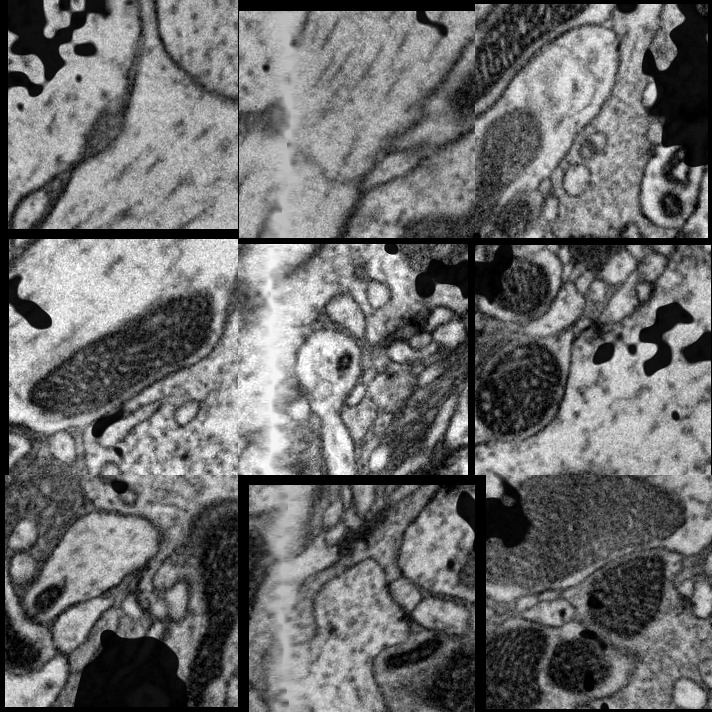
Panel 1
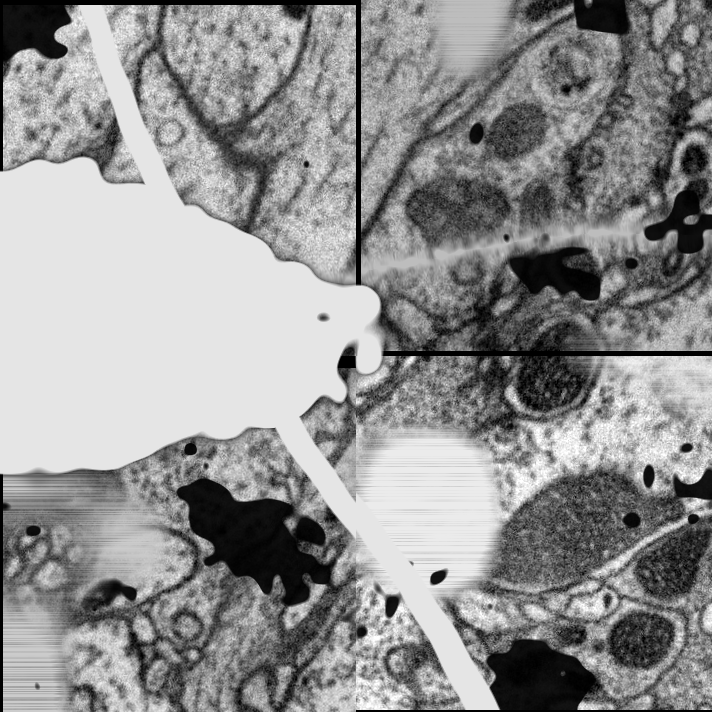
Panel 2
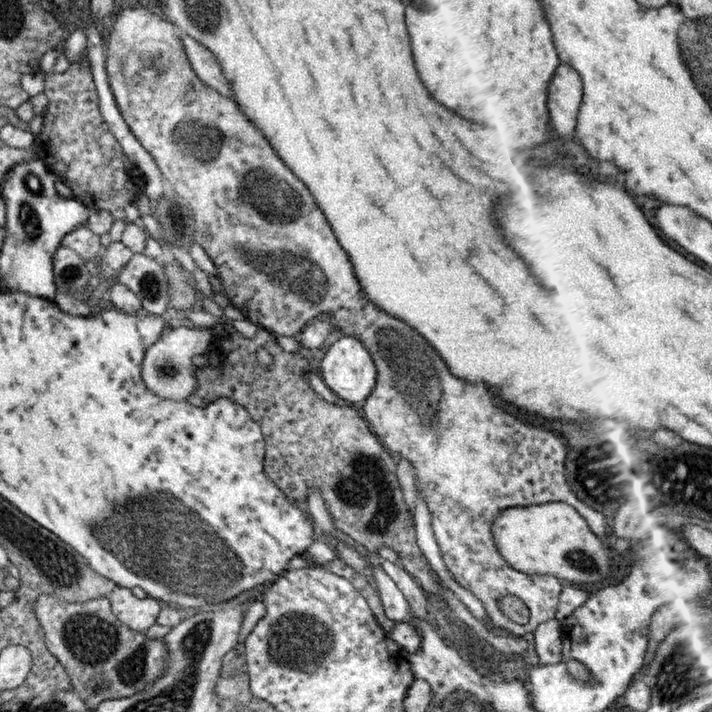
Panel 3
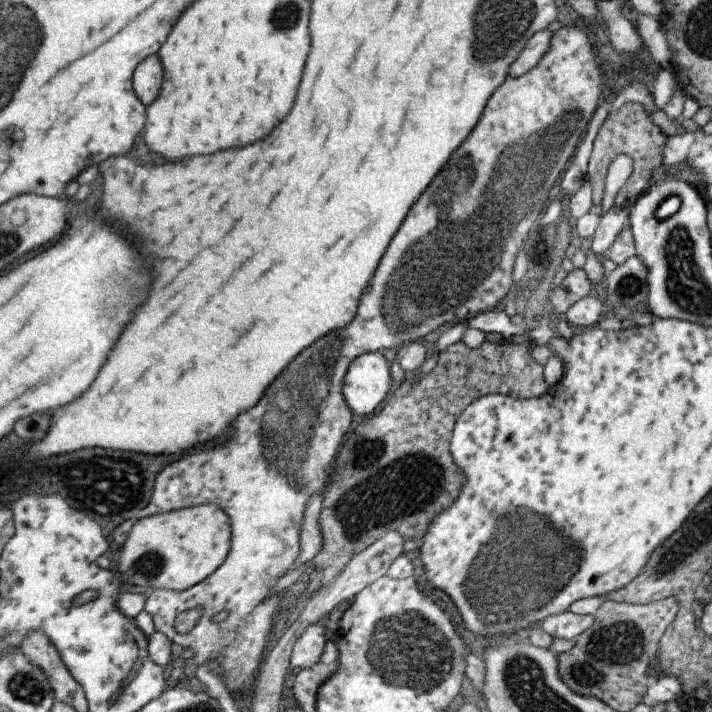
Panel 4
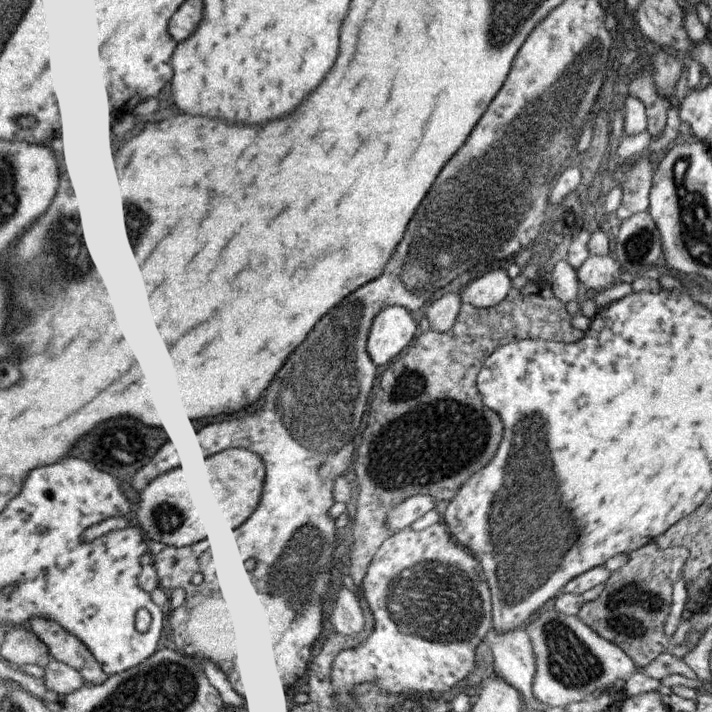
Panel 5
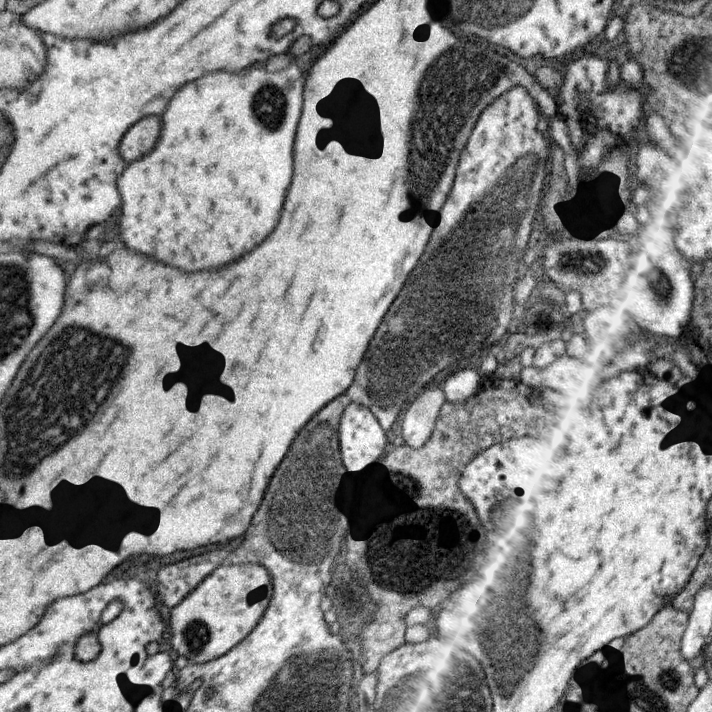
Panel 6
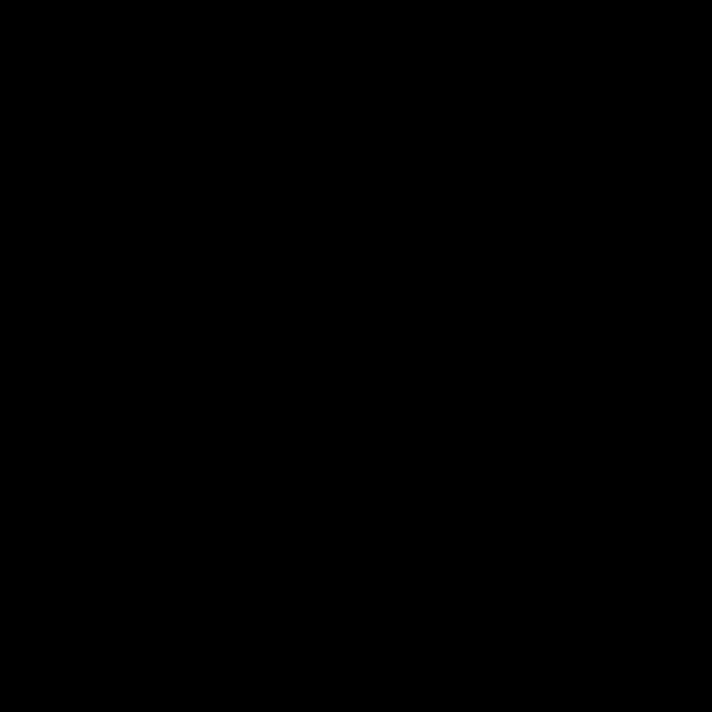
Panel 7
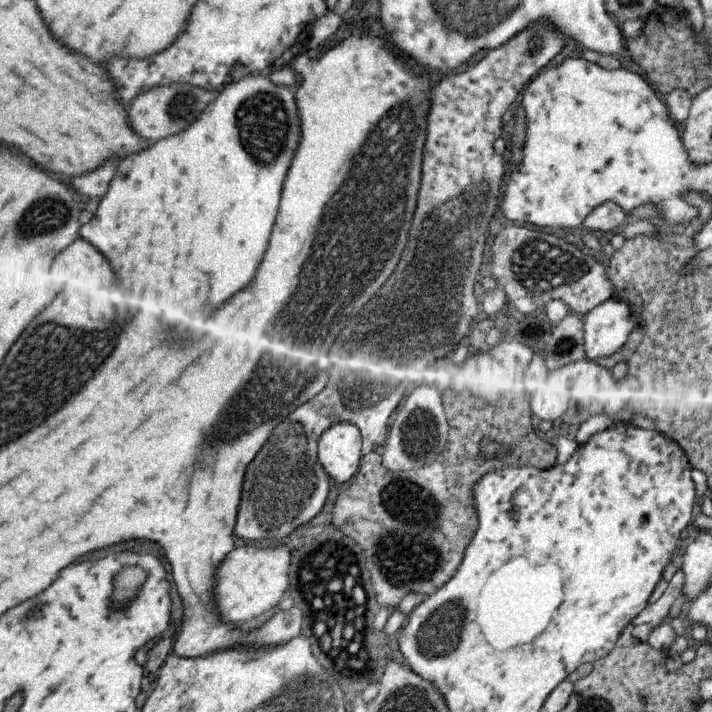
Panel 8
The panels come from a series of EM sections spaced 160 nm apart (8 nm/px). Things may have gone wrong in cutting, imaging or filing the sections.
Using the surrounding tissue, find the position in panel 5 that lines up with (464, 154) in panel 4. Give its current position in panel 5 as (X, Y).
(493, 103)

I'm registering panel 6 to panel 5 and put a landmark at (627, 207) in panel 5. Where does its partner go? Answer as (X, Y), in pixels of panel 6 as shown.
(597, 299)

